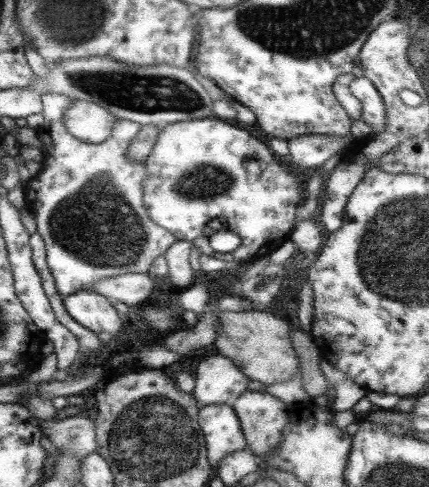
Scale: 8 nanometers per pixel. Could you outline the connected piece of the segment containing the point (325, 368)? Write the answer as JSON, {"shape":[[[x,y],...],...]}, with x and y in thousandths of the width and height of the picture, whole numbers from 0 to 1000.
{"shape":[[[746,737],[744,754],[765,793],[776,793],[774,834],[779,834],[779,844],[818,842],[821,834],[855,809],[853,799],[825,789],[802,764],[783,760],[774,747]]]}

